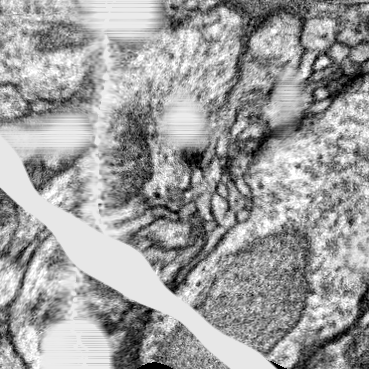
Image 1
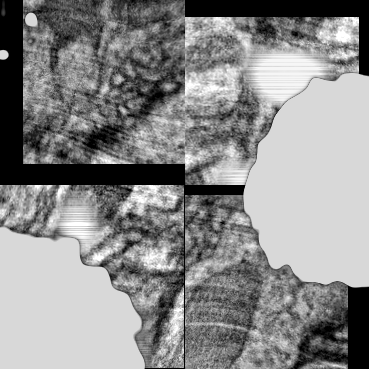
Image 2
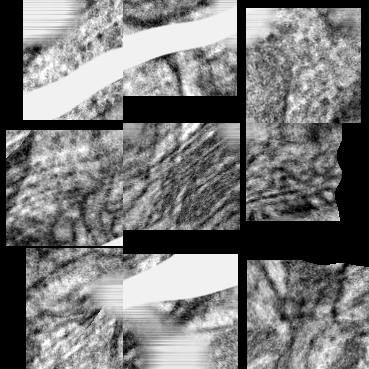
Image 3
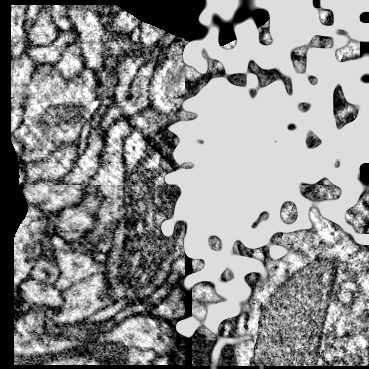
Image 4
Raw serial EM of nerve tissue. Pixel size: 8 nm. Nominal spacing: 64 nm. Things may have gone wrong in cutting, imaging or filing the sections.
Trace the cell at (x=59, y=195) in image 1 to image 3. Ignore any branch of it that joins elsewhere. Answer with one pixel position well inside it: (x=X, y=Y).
(x=144, y=209)

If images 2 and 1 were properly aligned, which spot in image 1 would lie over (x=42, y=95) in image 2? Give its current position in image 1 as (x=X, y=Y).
(x=207, y=107)

